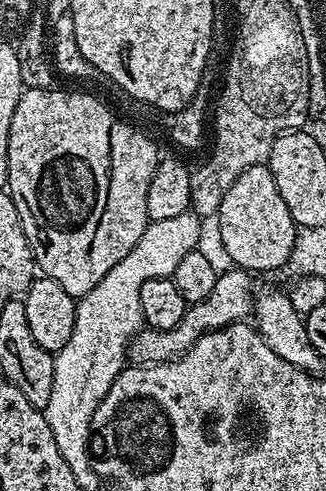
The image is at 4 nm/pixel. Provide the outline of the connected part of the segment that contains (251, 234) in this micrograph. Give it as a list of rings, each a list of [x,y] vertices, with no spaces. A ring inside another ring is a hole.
[[[266,164],[254,165],[237,175],[233,187],[229,187],[229,191],[225,191],[225,199],[221,199],[217,216],[221,223],[221,240],[229,250],[232,266],[255,275],[267,273],[270,269],[282,270],[293,249],[297,226]]]

